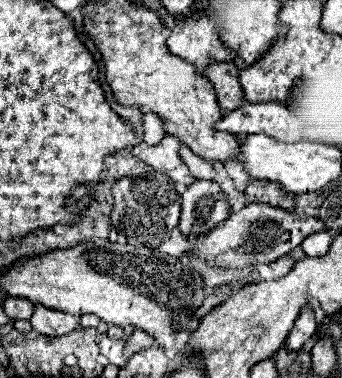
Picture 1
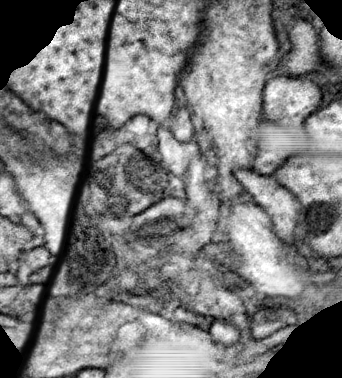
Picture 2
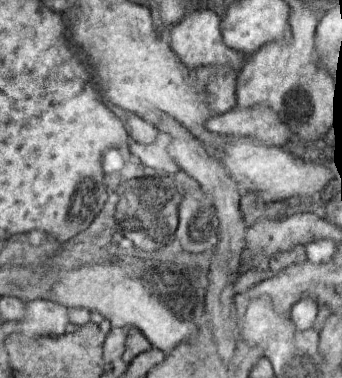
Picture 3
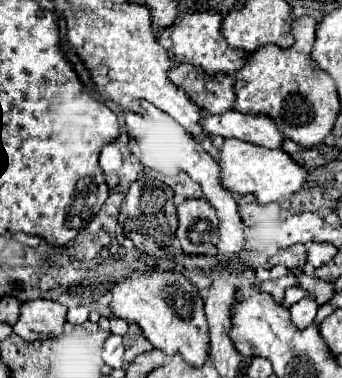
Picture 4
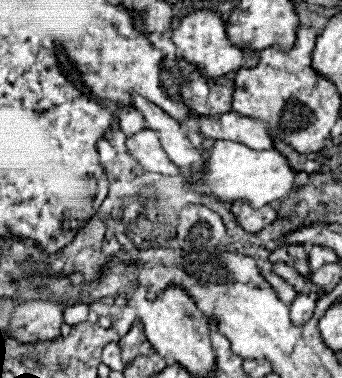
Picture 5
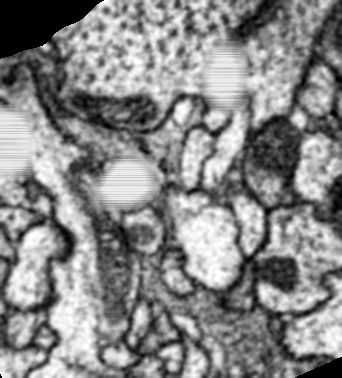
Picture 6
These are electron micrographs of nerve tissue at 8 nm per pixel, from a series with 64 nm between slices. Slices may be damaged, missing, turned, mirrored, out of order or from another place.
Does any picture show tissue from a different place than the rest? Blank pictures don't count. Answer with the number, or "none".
none

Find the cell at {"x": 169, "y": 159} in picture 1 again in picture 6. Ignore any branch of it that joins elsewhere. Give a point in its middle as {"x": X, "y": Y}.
{"x": 197, "y": 146}

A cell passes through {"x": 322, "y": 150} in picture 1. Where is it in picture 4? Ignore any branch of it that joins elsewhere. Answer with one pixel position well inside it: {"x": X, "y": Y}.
{"x": 269, "y": 175}

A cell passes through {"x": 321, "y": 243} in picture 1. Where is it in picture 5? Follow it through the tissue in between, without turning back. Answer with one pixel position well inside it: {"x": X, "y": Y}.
{"x": 320, "y": 256}

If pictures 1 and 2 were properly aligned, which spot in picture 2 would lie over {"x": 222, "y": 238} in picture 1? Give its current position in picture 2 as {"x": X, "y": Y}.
{"x": 161, "y": 256}

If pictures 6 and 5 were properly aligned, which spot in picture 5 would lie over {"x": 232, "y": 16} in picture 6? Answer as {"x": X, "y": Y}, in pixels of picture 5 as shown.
{"x": 38, "y": 63}

